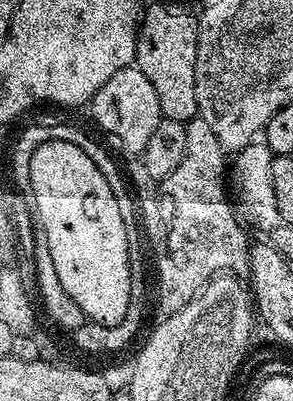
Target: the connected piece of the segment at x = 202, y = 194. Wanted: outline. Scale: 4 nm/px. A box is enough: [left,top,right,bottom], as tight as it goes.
[159,117,251,311]

